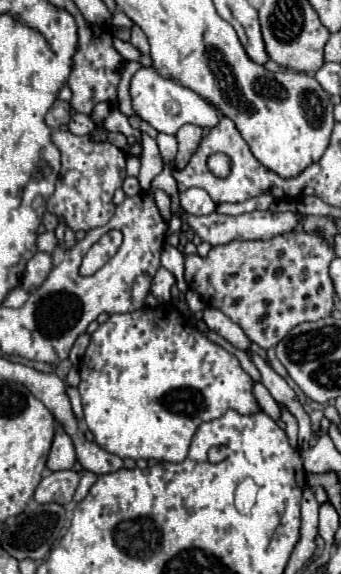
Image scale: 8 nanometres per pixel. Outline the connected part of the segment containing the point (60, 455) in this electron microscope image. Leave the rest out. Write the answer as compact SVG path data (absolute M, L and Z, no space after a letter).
M56 424L56 434L54 434L54 440L52 440L52 448L50 448L50 454L48 454L48 462L46 466L50 470L70 470L76 462L76 452L74 452L74 444L70 440L70 436L66 434L66 430Z

